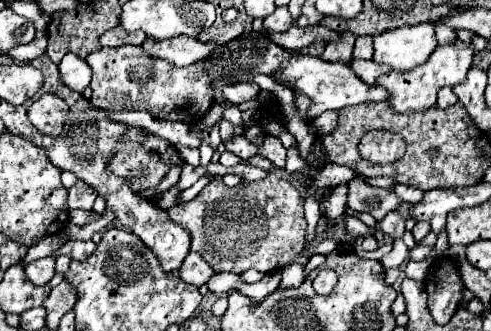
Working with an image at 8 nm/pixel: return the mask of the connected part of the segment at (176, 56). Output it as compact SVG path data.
M180 35L180 37L174 37L174 39L164 39L164 41L146 39L144 45L146 47L154 45L152 49L148 49L148 53L154 55L154 57L162 57L176 67L188 67L192 63L204 61L216 49L216 43L202 43L202 41L186 37L186 35Z

